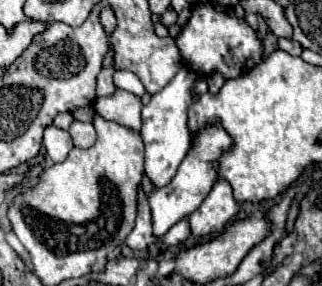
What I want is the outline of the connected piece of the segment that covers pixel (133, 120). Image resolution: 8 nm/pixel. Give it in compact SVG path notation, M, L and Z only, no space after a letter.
M116 89L112 95L100 97L94 107L104 119L120 123L122 127L128 127L132 131L140 131L142 101L134 93L129 93L124 89Z

